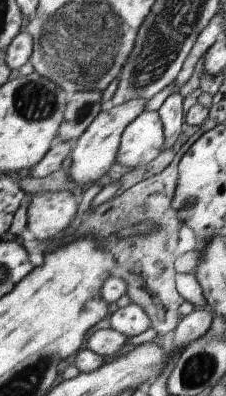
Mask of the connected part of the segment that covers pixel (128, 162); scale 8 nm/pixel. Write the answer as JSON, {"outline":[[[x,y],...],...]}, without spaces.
{"outline":[[[142,111],[120,136],[115,162],[127,168],[145,166],[160,154],[164,142],[157,111]]]}

